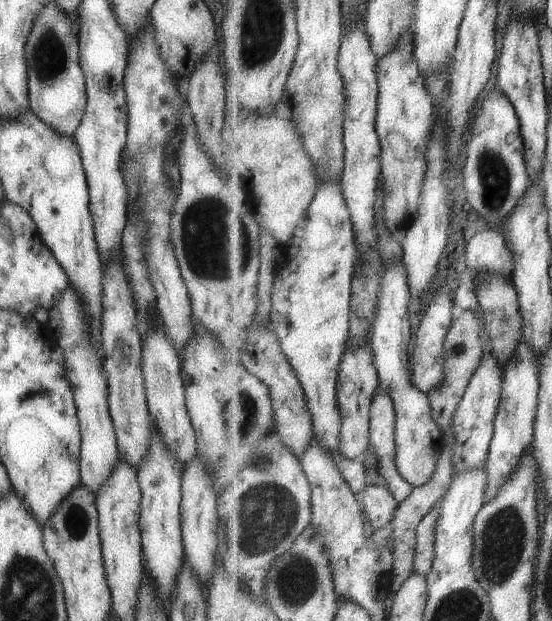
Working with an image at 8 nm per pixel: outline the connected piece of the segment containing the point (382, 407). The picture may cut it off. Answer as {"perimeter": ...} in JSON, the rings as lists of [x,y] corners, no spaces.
{"perimeter":[[[380,388],[371,404],[371,452],[378,459],[379,474],[385,480],[386,488],[398,504],[403,503],[414,491],[413,486],[404,480],[396,464],[396,425],[395,404],[387,390]]]}

